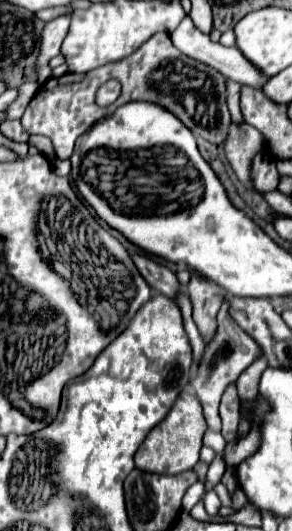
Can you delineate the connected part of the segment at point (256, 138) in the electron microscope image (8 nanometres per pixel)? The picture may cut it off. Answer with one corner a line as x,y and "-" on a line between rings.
231,124
229,138
223,144
223,150
225,150
227,160
231,162
237,178
245,186
251,186
251,180
249,180
251,160
263,146
265,146
265,138
257,128
249,126
249,124
241,124
241,126

